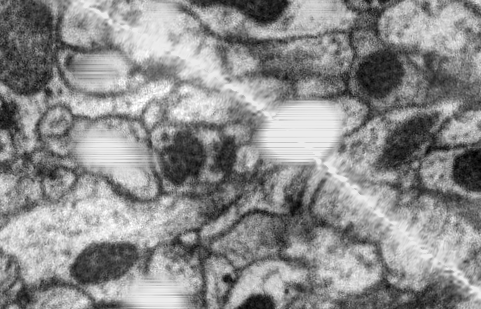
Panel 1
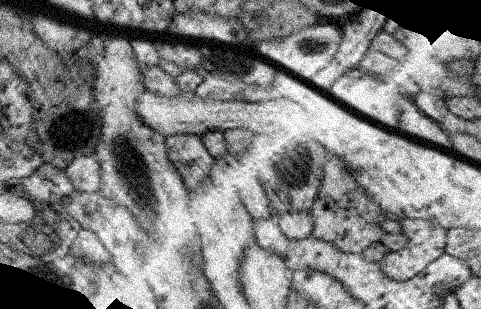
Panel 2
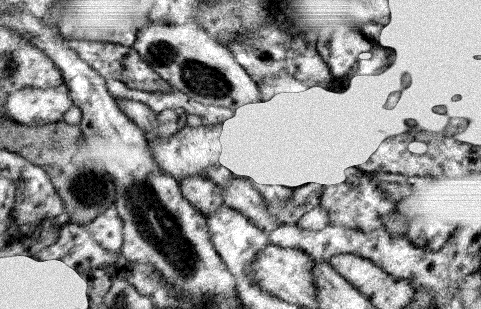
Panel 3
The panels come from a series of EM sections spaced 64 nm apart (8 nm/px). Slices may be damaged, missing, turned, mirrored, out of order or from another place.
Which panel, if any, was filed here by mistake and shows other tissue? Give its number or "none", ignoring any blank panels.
none

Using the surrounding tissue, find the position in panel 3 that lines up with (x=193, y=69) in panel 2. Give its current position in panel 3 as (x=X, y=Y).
(x=174, y=100)

